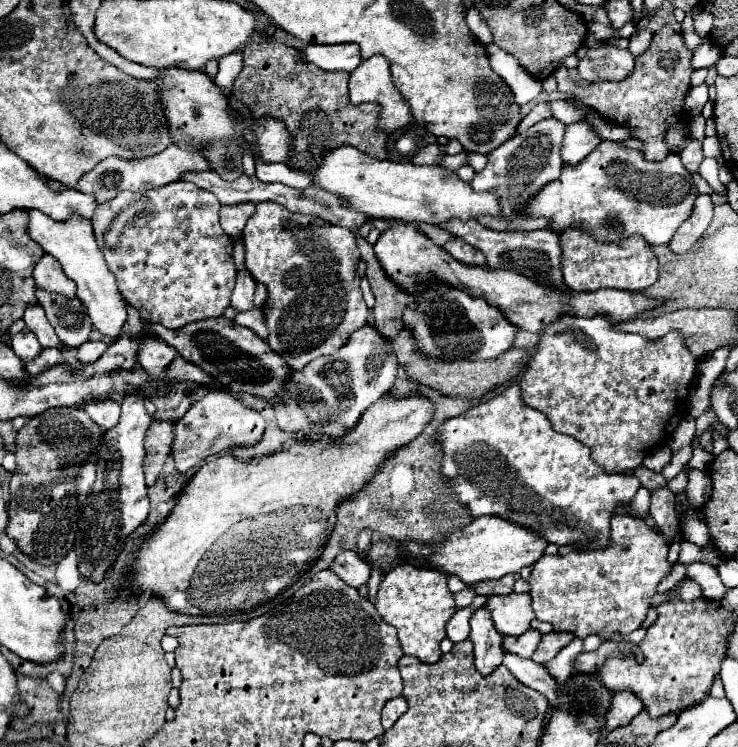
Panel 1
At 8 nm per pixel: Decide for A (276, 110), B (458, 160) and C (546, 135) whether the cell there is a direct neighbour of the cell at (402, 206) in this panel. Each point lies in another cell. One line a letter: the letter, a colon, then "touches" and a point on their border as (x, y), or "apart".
A: touches (347, 145)
B: touches (445, 168)
C: touches (488, 191)

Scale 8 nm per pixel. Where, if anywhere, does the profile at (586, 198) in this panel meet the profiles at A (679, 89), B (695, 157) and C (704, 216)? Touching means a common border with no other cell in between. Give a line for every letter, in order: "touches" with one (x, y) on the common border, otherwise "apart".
A: touches (652, 160)
B: touches (683, 164)
C: touches (684, 220)

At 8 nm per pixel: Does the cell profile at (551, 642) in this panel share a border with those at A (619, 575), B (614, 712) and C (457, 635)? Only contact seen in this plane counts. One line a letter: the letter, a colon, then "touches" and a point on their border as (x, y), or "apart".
A: touches (564, 631)
B: apart
C: apart

